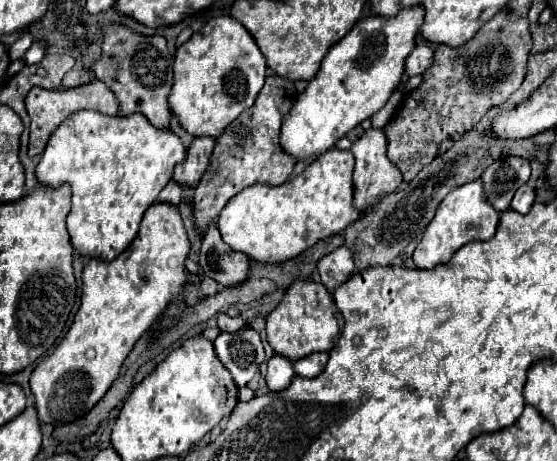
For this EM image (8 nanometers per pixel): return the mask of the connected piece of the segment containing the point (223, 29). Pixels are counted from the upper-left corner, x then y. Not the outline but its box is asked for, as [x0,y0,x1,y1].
[168,16,266,138]

